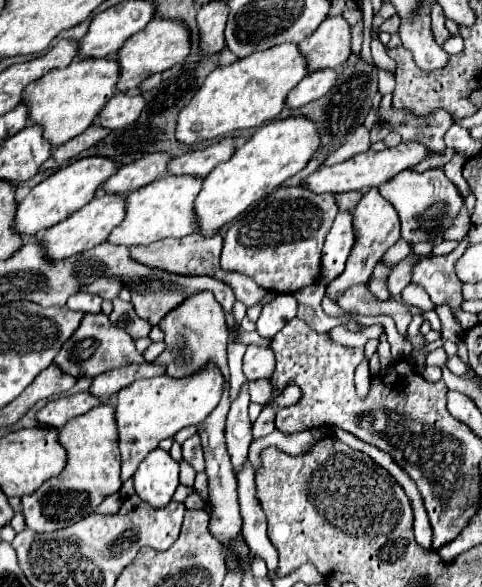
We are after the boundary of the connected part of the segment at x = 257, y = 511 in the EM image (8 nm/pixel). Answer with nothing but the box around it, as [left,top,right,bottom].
[237,460,277,570]

